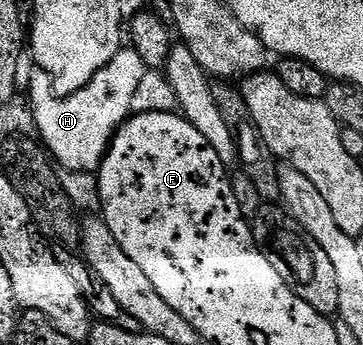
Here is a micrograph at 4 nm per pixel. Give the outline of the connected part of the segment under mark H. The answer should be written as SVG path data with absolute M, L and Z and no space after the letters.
M131 46L120 48L118 54L92 78L84 88L77 90L71 96L57 96L51 86L49 74L42 70L35 70L32 74L31 87L29 89L29 99L36 119L38 139L43 148L53 157L54 163L60 169L67 169L73 172L92 172L98 169L107 152L107 146L111 143L115 132L132 115L131 105L133 94L137 91L137 86L141 83L142 76L149 71L141 60L141 55Z

